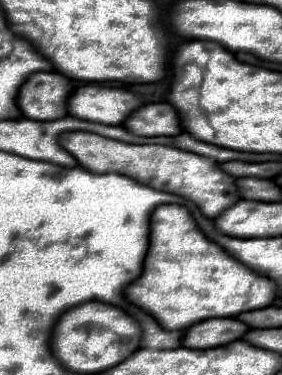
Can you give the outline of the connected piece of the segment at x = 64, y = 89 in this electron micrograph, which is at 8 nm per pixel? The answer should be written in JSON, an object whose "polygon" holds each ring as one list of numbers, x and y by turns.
{"polygon":[[40,71,30,75,18,91,18,107,24,117,38,121,54,121,66,115,66,101,72,83,56,71]]}

